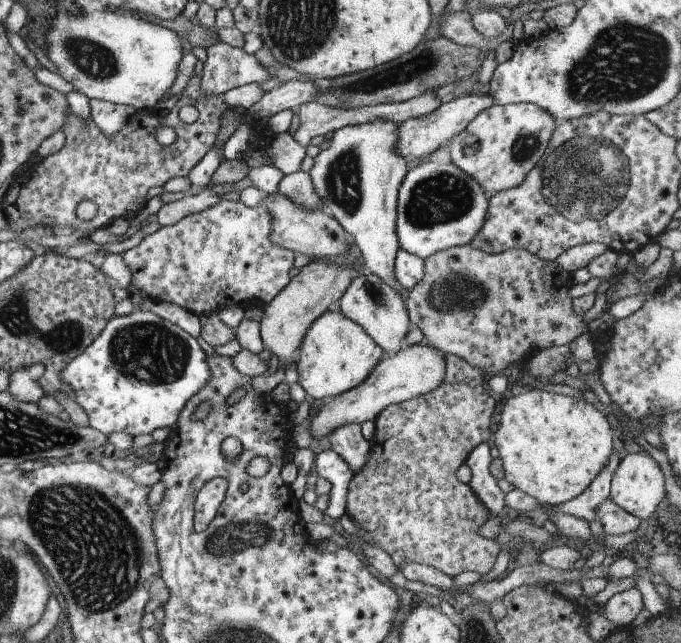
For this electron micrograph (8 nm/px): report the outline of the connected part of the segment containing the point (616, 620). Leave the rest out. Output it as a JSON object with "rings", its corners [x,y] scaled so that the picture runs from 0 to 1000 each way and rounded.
{"rings":[[[932,913],[900,924],[887,938],[888,942],[881,946],[878,953],[903,974],[925,970],[930,961],[946,947],[941,922]]]}

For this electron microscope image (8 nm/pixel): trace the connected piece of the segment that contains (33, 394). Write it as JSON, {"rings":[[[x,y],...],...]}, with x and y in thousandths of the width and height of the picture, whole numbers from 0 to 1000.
{"rings":[[[43,566],[37,575],[22,575],[12,583],[10,610],[28,625],[53,625],[62,617],[57,588],[66,579],[63,566]]]}

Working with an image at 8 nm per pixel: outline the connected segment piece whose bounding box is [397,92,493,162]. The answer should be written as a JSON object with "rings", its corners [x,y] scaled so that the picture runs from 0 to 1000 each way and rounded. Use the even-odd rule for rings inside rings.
{"rings":[[[700,143],[690,145],[684,149],[671,151],[659,159],[648,160],[645,168],[640,168],[630,177],[602,184],[595,190],[586,191],[583,196],[583,240],[592,243],[595,252],[615,252],[627,246],[630,240],[636,240],[639,233],[645,233],[649,227],[658,227],[661,218],[683,199],[706,171],[718,168],[724,163],[721,149],[702,146]]]}

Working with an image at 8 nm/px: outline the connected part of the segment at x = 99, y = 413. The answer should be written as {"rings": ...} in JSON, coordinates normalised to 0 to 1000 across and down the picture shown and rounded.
{"rings":[[[197,477],[188,490],[160,496],[142,526],[93,569],[87,591],[107,608],[110,625],[128,647],[129,663],[156,680],[166,672],[182,672],[197,680],[222,675],[228,666],[254,666],[272,625],[307,591],[307,572],[300,554],[288,526],[263,507],[220,484]]]}

